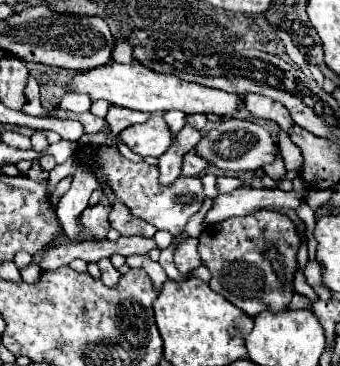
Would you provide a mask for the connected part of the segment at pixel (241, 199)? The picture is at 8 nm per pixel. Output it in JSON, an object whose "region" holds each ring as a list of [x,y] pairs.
{"region":[[[302,178],[294,180],[294,190],[284,192],[280,188],[268,190],[268,188],[252,188],[252,186],[242,186],[236,188],[230,194],[218,194],[212,208],[206,214],[206,224],[218,224],[234,216],[248,216],[254,214],[262,208],[268,206],[284,206],[284,208],[296,208],[304,204],[306,196],[306,186]]]}

